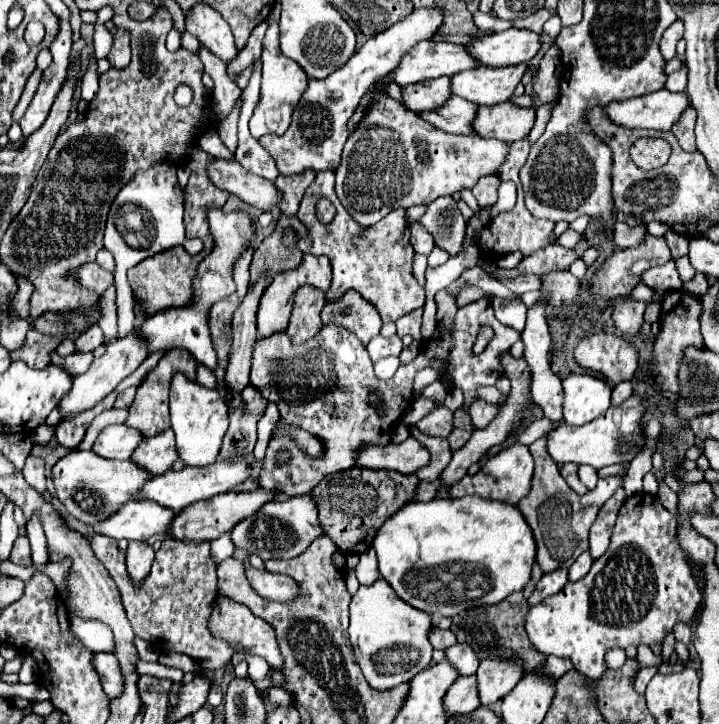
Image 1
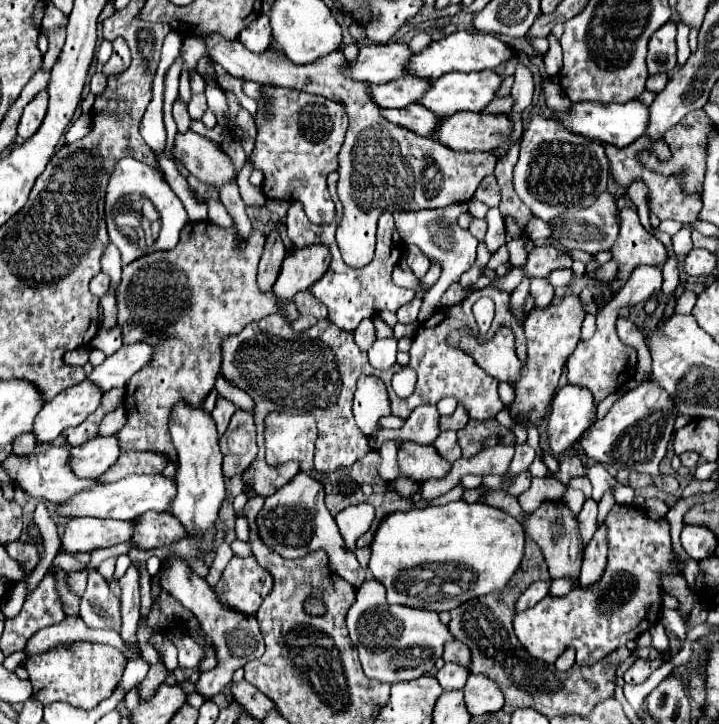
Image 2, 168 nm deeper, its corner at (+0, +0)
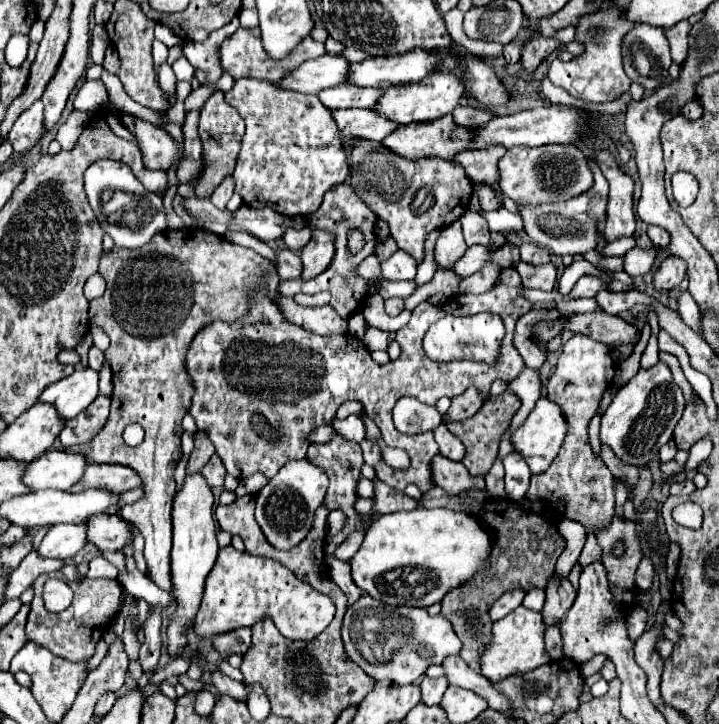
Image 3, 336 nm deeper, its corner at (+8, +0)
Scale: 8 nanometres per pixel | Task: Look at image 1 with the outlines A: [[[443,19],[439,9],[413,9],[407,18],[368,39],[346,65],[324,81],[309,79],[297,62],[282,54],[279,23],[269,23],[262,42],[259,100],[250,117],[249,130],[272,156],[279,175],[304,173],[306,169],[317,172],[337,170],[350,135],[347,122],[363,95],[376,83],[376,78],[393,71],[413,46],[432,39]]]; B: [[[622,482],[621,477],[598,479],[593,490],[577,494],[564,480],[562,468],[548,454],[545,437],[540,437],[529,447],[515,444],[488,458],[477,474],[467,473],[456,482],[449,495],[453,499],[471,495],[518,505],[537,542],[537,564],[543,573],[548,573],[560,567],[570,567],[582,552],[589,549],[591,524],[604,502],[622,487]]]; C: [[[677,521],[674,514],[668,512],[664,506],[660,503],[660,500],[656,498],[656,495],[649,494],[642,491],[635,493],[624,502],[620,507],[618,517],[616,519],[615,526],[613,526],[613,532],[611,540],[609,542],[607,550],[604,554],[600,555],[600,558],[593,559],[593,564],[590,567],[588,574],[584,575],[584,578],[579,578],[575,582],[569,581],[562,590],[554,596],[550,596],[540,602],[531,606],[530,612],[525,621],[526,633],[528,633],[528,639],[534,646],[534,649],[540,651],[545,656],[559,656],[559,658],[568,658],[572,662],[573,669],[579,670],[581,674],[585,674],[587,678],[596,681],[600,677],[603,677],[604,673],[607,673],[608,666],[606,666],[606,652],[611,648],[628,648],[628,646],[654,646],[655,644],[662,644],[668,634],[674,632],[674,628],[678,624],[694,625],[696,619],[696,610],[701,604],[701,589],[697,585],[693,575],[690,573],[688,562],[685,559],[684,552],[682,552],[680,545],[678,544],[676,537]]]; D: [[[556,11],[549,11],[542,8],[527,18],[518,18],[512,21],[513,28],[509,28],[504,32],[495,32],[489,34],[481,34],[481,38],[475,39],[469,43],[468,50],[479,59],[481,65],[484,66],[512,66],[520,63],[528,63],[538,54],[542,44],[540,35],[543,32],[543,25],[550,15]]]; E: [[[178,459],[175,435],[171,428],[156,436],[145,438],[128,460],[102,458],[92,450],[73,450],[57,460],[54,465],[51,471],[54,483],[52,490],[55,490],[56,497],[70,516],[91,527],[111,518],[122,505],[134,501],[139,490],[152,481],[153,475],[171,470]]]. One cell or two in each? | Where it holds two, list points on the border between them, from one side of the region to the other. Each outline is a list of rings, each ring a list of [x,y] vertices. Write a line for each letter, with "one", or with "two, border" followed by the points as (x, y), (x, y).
A: two, border (309, 79), (292, 111), (287, 129), (280, 134), (266, 133), (259, 139)
B: two, border (529, 447), (528, 451), (534, 465), (531, 485), (527, 494), (516, 504)
C: one
D: two, border (514, 27), (532, 29), (540, 33)
E: two, border (130, 459), (142, 466), (153, 474)

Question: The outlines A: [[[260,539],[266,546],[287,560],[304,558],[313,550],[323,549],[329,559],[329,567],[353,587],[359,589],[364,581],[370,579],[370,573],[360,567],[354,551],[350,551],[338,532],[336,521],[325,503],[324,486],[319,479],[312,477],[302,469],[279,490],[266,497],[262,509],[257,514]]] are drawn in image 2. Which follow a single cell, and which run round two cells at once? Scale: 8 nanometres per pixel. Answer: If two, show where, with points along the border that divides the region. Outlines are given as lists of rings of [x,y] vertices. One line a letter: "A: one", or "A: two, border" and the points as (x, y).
A: one

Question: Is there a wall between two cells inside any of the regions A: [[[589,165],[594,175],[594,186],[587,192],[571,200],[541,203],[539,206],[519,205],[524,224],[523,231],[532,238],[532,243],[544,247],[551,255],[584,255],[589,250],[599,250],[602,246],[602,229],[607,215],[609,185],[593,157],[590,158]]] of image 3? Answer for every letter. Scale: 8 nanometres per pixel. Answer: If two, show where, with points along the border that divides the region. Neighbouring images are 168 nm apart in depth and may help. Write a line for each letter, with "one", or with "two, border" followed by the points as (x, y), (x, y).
A: one

